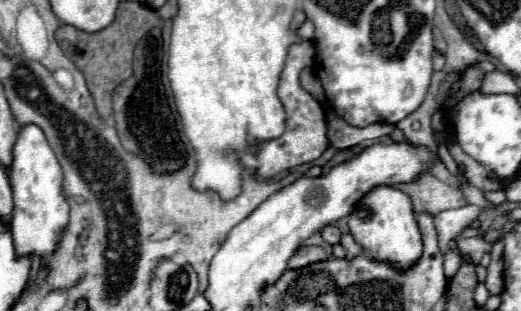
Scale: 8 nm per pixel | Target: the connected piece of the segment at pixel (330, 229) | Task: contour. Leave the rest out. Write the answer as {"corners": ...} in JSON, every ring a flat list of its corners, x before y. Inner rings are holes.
{"corners":[[325,226,325,228,321,230,321,236,323,236,323,240,325,240,327,244,339,244,339,240,341,240,341,230,339,230,337,226]]}

